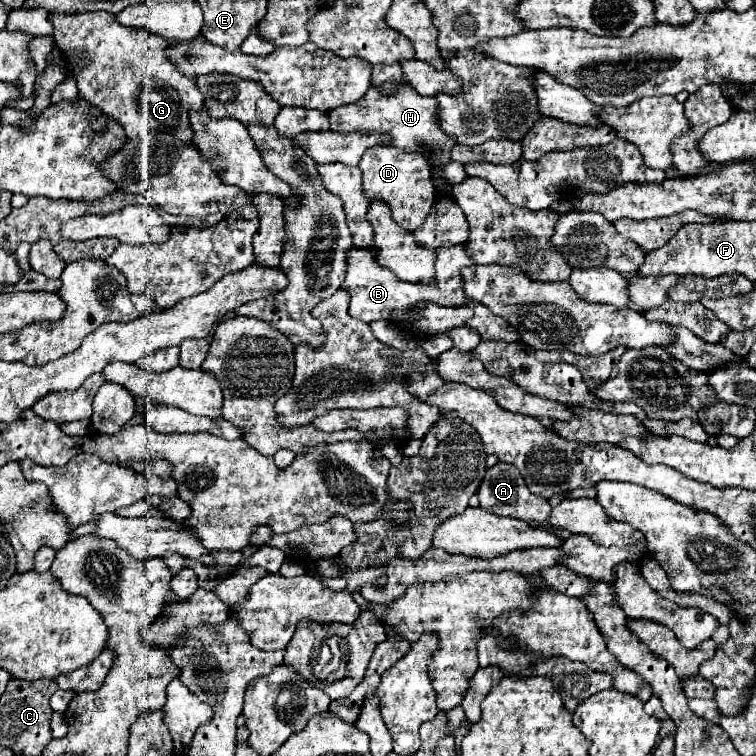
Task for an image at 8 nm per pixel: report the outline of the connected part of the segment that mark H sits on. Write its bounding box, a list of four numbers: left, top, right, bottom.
[328,84,456,166]

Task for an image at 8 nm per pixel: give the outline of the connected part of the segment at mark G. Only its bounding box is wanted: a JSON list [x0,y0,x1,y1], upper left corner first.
[50,12,204,144]

